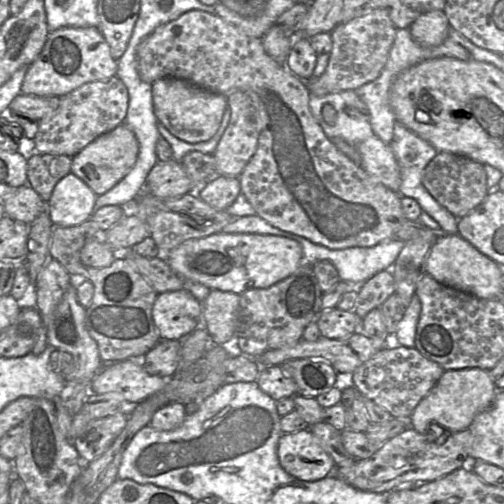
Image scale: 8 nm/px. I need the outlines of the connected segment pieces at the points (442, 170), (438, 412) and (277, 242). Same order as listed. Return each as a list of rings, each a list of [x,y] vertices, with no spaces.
[[[438,152],[423,171],[422,183],[433,198],[456,218],[475,209],[489,194],[484,165],[469,157]]]
[[[465,368],[445,370],[432,390],[424,397],[409,417],[409,427],[419,433],[426,433],[432,425],[438,425],[449,432],[467,429],[475,416],[489,408],[495,398],[495,381],[489,370]]]
[[[216,233],[190,239],[164,253],[171,270],[182,277],[199,282],[209,289],[242,294],[249,289],[269,288],[292,275],[303,261],[300,243],[264,234]]]

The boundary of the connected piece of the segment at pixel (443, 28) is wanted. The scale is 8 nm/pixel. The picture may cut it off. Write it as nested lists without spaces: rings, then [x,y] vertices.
[[[443,10],[421,14],[409,27],[412,38],[421,46],[436,47],[449,37],[450,24]]]

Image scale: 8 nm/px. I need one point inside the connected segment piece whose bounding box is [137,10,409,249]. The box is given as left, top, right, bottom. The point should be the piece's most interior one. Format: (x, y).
(298, 181)

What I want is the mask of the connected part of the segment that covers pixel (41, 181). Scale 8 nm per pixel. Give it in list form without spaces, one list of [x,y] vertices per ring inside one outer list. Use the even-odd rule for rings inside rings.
[[[33,153],[27,159],[27,184],[48,202],[55,185],[71,172],[72,157]]]

